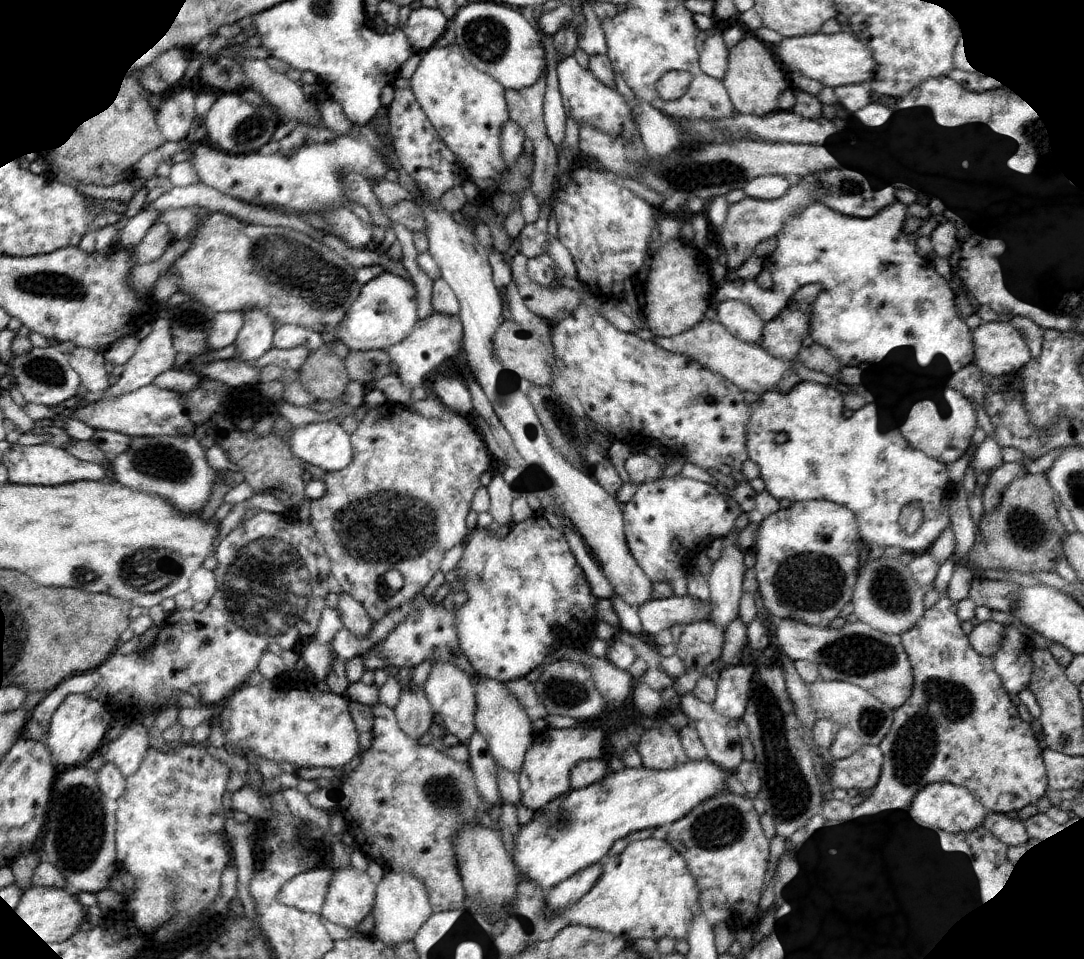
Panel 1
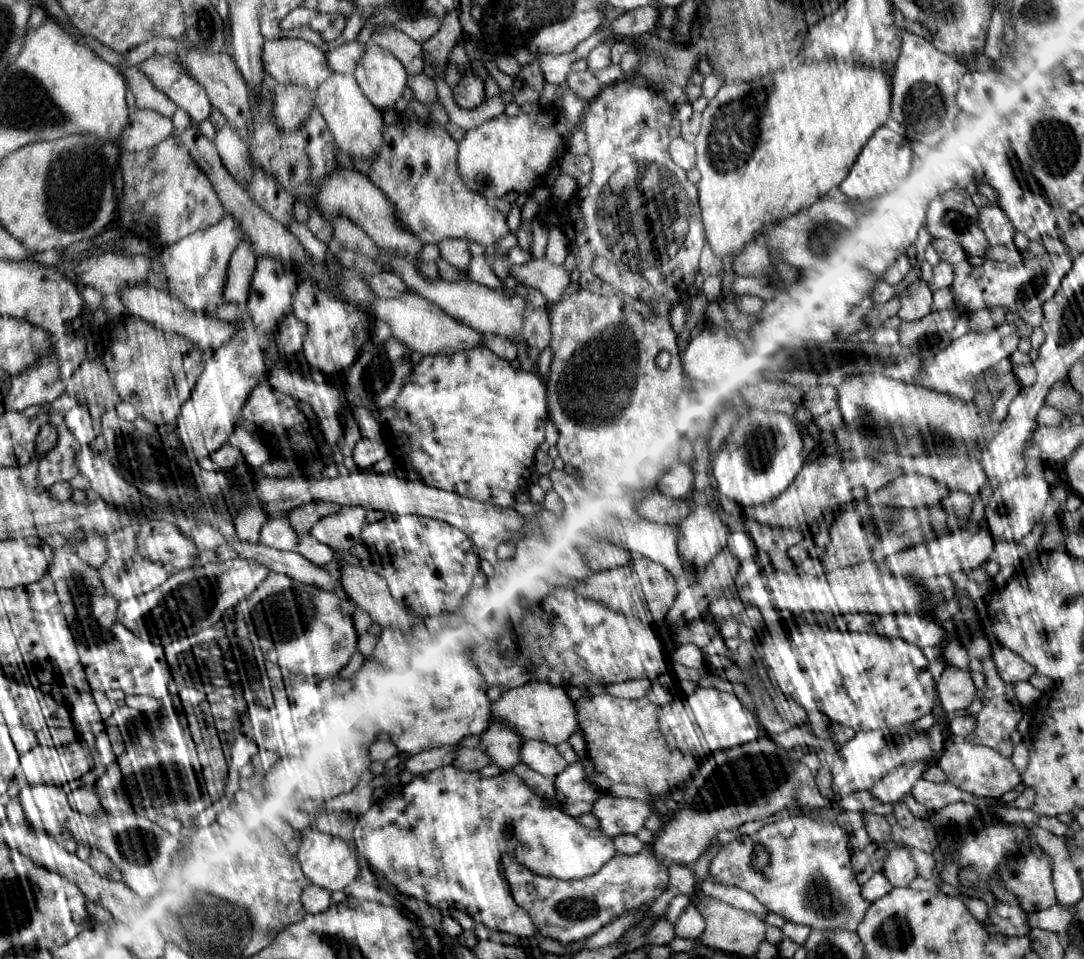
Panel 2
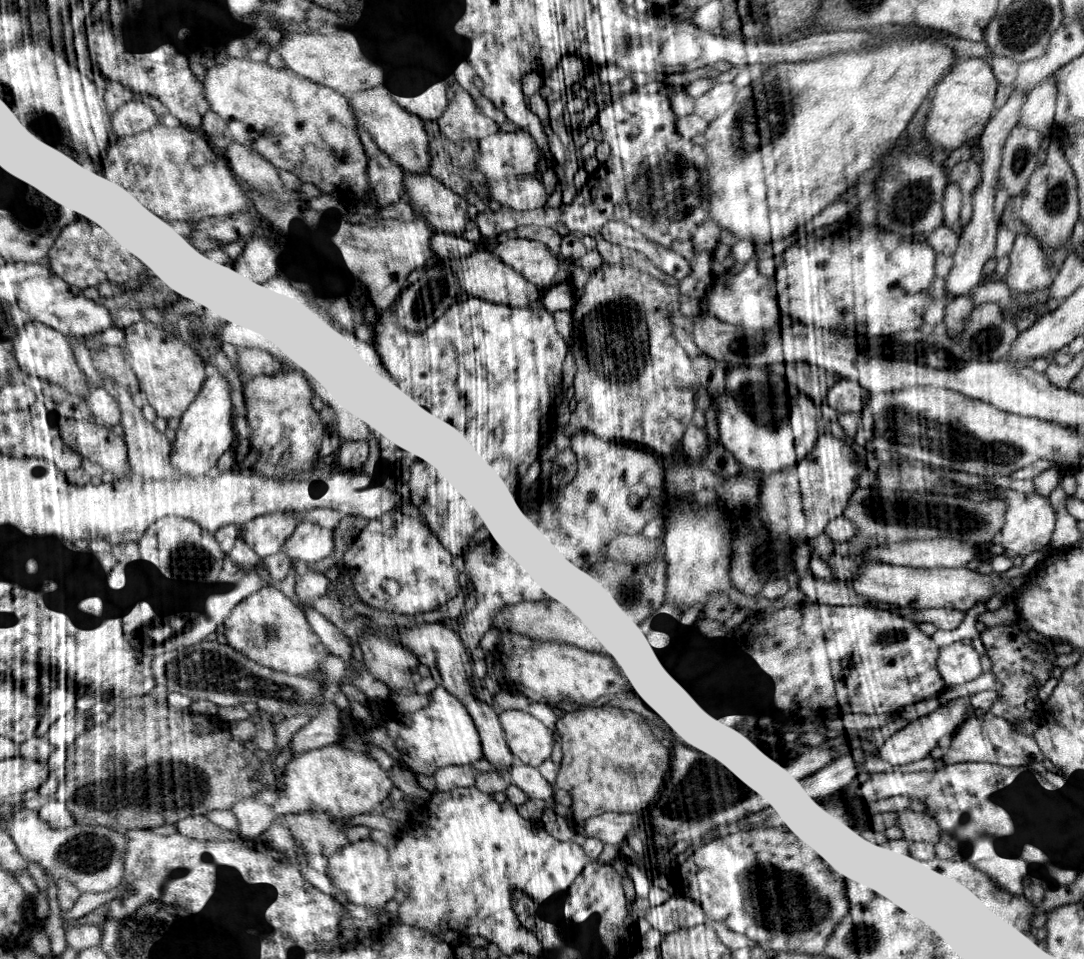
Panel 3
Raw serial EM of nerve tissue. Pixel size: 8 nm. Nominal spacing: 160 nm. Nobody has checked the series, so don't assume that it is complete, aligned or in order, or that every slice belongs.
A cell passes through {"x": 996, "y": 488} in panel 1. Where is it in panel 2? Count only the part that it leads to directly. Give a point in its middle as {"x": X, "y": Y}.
{"x": 259, "y": 884}

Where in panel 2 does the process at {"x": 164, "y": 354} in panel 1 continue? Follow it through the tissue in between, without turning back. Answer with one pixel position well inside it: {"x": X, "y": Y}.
{"x": 915, "y": 303}

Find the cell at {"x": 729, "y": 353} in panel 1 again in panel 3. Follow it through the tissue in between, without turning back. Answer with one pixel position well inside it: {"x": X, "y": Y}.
{"x": 528, "y": 737}

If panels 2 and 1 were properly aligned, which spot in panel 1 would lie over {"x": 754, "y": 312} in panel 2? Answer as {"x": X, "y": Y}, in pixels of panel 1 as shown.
{"x": 248, "y": 441}

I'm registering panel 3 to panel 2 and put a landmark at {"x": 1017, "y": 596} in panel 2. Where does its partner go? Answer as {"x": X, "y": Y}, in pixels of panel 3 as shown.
{"x": 1026, "y": 589}

